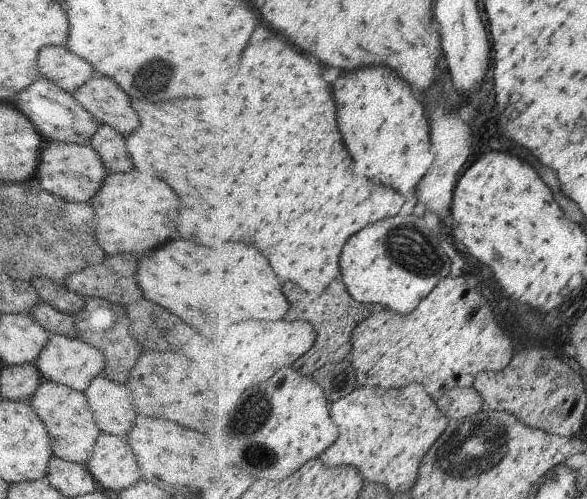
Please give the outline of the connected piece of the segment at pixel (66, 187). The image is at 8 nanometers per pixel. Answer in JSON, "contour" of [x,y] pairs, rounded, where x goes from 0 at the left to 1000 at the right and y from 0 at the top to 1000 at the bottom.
{"contour":[[[75,281],[60,353],[68,375],[82,387],[102,393],[116,405],[153,407],[160,389],[174,375],[182,349],[182,335],[153,289]]]}

